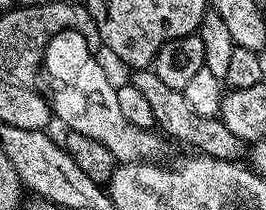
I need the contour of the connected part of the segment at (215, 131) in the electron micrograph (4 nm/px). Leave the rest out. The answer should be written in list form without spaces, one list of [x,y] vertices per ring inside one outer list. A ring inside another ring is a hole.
[[[139,68],[129,78],[130,85],[137,88],[139,92],[144,93],[145,100],[152,106],[153,116],[156,127],[168,138],[175,138],[177,141],[187,144],[197,150],[200,155],[217,160],[229,160],[230,162],[239,162],[242,154],[245,154],[245,143],[229,128],[225,128],[222,118],[206,118],[193,112],[189,107],[188,101],[184,99],[182,91],[170,88],[158,79],[154,69]]]

